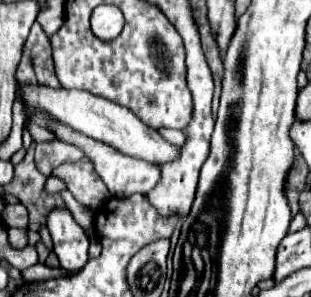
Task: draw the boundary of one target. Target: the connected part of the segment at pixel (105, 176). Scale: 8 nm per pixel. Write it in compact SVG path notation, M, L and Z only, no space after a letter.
M49 121L49 131L59 141L65 141L69 145L79 147L85 153L85 157L89 157L93 161L97 175L103 179L103 183L107 185L107 189L109 189L109 193L113 197L127 197L127 195L135 195L135 193L147 193L159 181L159 167L153 165L153 163L147 163L143 159L135 159L131 155L123 155L121 151L115 151L111 145L99 143L99 141L95 141L95 139L79 133L79 131L73 131L71 127L67 127L67 125L59 123L59 121Z

